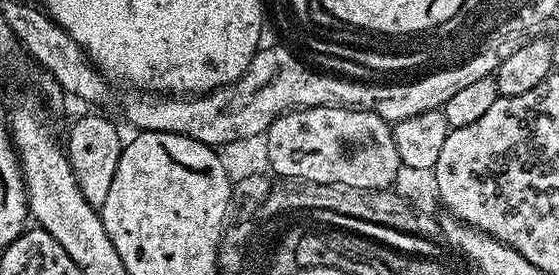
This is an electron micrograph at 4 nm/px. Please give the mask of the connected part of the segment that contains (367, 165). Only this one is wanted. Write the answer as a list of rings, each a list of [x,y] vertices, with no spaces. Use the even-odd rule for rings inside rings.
[[[300,107],[279,115],[264,132],[267,145],[267,162],[277,167],[286,177],[304,178],[315,182],[336,182],[354,185],[356,189],[387,189],[392,186],[395,174],[401,171],[397,141],[393,141],[392,124],[386,123],[377,113],[355,111],[352,107]]]

